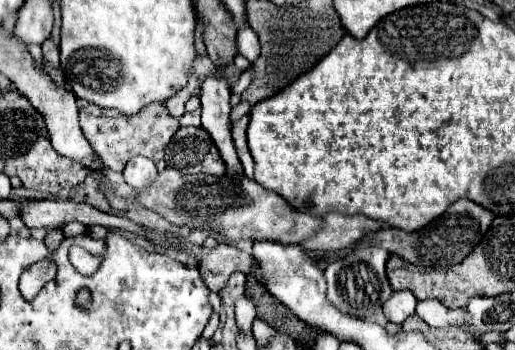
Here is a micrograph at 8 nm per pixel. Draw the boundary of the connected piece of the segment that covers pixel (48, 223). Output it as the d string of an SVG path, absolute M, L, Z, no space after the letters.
M23 201L19 211L21 221L29 229L45 227L45 229L61 229L65 223L79 221L85 227L101 225L107 229L131 231L137 235L149 235L143 227L131 223L125 217L117 217L111 213L103 213L87 203L73 203L73 201Z

